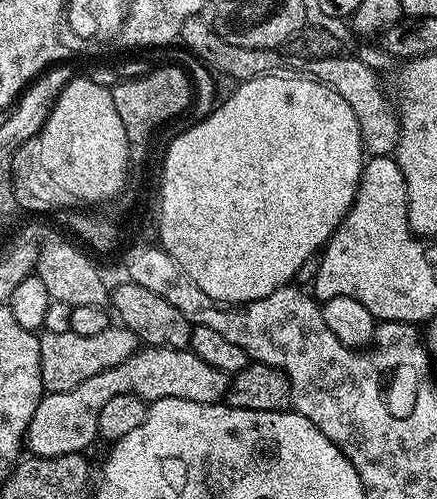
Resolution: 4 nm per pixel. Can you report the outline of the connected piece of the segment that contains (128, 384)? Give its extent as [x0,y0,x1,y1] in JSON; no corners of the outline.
[25,347,229,459]

